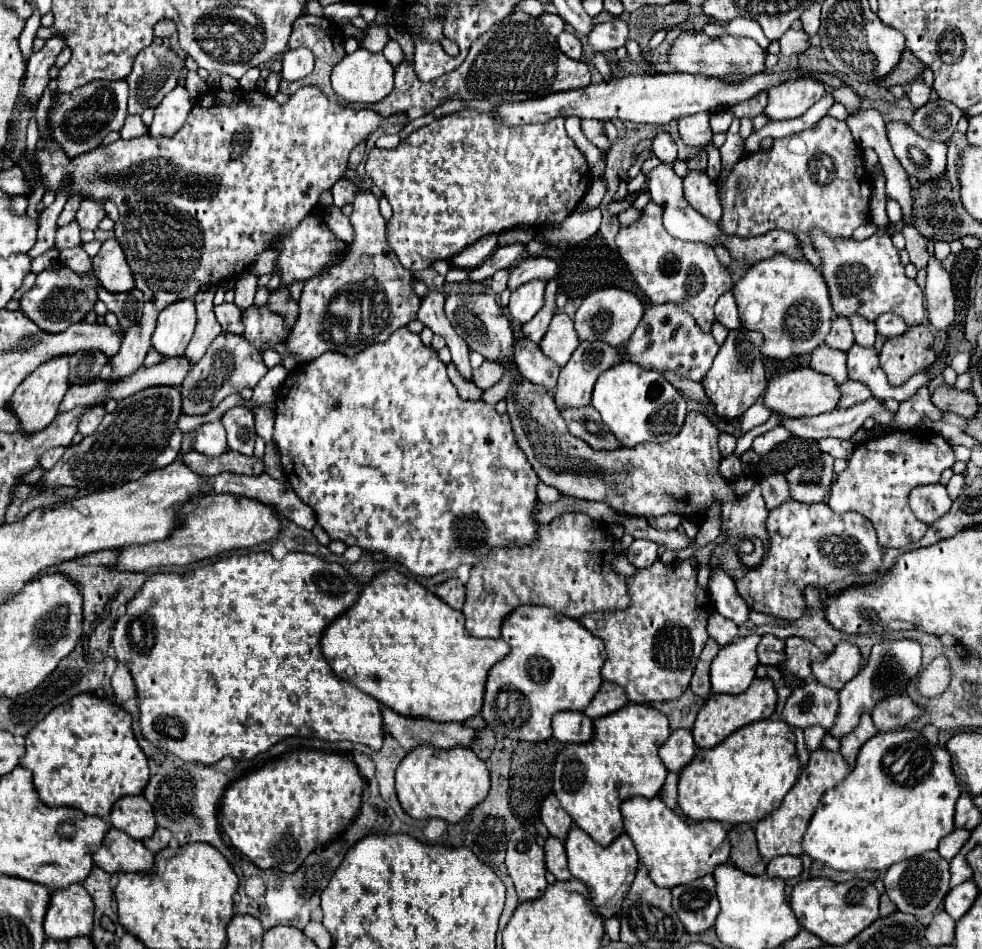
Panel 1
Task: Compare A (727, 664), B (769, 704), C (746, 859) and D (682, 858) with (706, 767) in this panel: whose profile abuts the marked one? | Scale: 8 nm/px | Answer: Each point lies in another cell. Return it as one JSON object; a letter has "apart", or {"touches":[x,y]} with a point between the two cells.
{"A":"apart","B":{"touches":[734,731]},"C":{"touches":[739,823]},"D":{"touches":[709,819]}}

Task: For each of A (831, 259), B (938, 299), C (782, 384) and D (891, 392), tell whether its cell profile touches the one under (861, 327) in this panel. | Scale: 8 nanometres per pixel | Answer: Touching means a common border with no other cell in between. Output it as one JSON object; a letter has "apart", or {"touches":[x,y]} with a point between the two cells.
{"A":{"touches":[861,315]},"B":"apart","C":"apart","D":{"touches":[864,346]}}

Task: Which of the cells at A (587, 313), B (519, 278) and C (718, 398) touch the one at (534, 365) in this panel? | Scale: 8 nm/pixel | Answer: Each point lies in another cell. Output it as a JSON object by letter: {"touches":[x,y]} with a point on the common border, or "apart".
{"A":"apart","B":"apart","C":"apart"}

